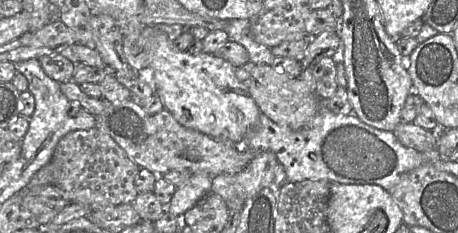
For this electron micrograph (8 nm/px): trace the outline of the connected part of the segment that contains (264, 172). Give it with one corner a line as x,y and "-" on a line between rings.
264,151
239,172
212,177
211,193
219,195
228,209
242,207
246,200
274,181
278,159
275,153

